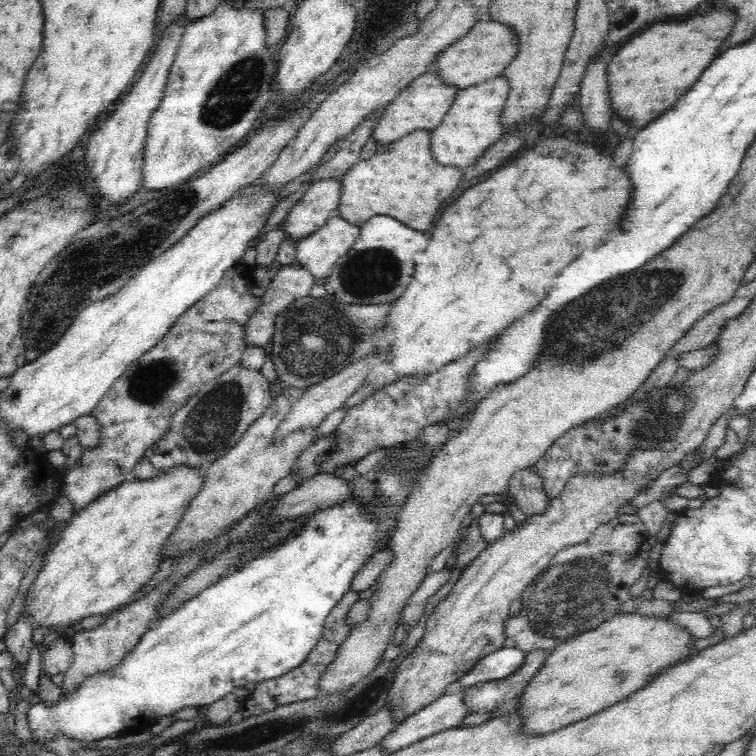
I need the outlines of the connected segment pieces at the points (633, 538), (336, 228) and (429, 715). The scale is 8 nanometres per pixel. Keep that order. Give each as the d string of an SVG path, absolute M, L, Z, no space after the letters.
M622 514L602 524L588 541L560 550L548 567L528 584L519 596L522 607L514 617L508 617L506 630L509 646L528 653L532 650L553 651L557 646L581 636L618 615L618 607L631 599L630 587L640 578L649 558L648 529L635 515Z
M335 213L328 217L324 226L297 241L296 262L300 263L300 266L306 267L314 278L327 278L336 261L352 248L359 234L359 226L347 223L339 214Z
M457 683L450 684L439 699L393 727L378 745L386 748L387 752L393 752L404 748L406 744L416 744L436 732L458 727L469 714L463 699L463 690Z

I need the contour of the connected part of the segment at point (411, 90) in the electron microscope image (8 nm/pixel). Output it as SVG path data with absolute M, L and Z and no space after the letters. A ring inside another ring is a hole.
M428 70L412 81L407 88L402 89L399 95L384 108L380 114L380 120L373 125L370 137L374 137L379 147L391 144L390 142L417 130L432 131L440 124L448 108L452 106L458 90L456 86L442 84L437 72Z

